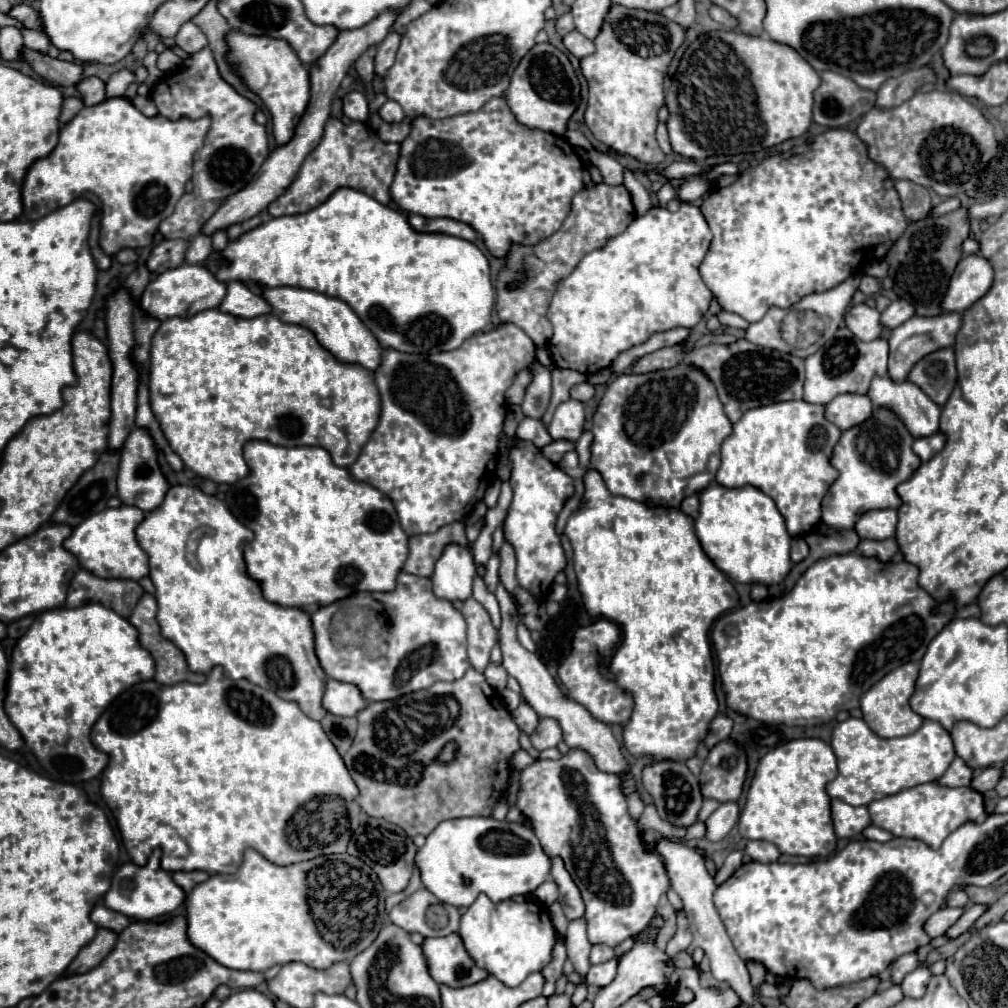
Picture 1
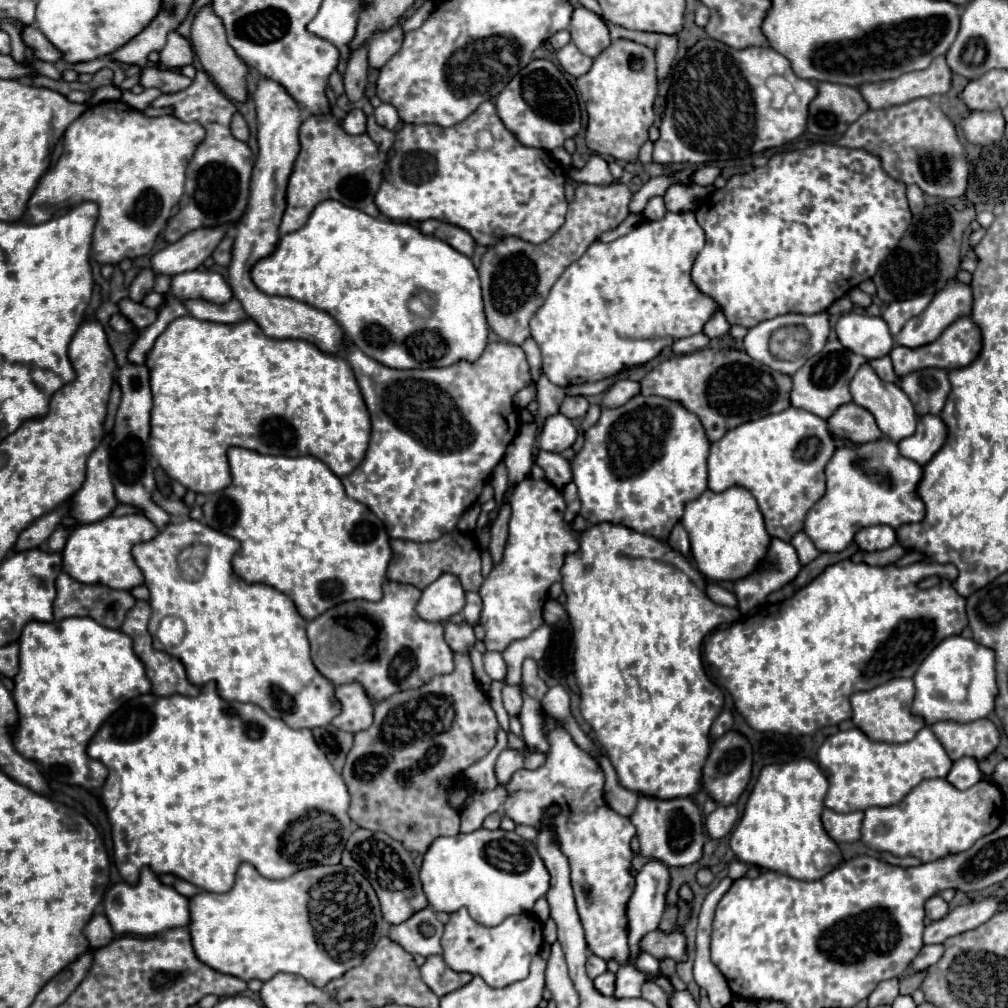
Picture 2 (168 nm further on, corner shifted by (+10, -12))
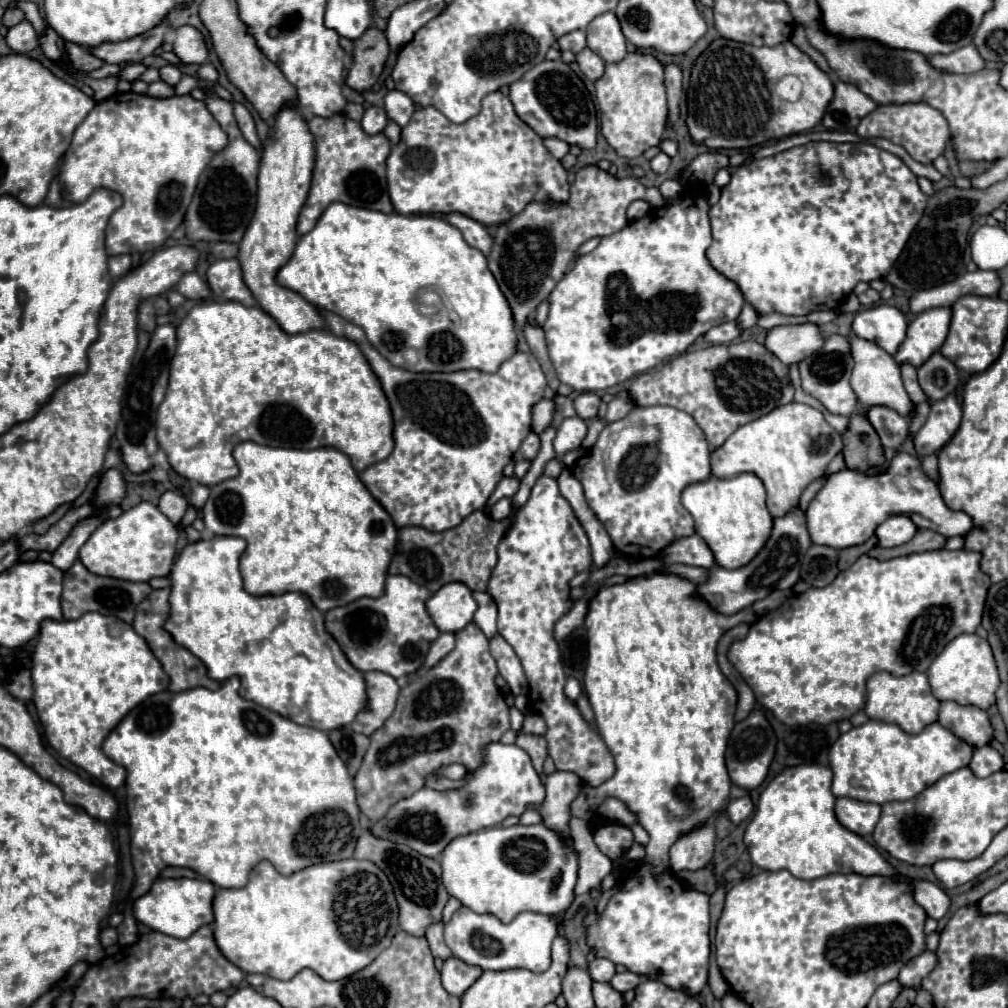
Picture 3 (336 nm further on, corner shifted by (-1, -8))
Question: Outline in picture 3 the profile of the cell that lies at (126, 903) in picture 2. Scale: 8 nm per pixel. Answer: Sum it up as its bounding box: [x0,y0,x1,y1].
[133,878,215,938]

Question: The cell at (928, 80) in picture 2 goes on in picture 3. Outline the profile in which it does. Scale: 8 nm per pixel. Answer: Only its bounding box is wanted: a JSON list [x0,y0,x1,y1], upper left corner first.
[929,44,985,74]

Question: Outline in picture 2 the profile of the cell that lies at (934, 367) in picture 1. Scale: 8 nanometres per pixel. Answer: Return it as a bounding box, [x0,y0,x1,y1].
[900,368,950,416]

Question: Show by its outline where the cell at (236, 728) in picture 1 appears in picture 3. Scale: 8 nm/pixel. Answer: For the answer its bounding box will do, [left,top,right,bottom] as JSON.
[103,678,361,946]

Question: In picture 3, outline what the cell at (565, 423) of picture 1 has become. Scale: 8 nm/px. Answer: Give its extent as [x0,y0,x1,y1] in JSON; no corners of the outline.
[553,416,587,458]

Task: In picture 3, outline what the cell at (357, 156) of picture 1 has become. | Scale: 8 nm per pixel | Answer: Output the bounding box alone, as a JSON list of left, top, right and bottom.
[297,114,393,236]

